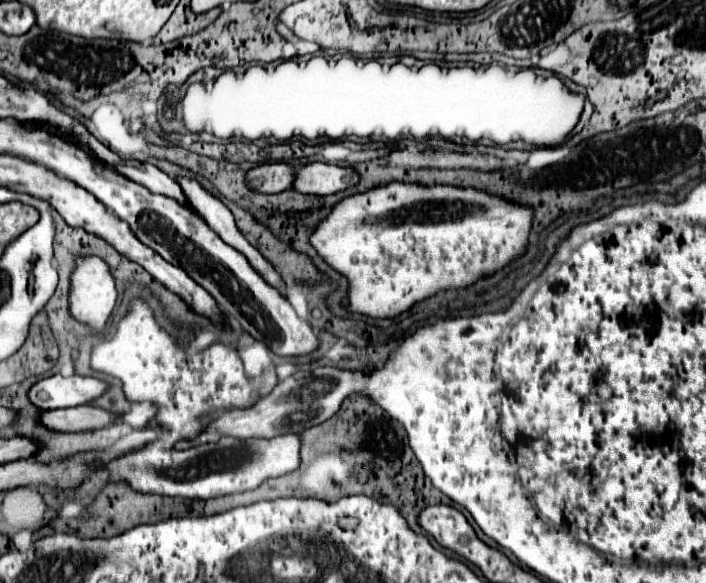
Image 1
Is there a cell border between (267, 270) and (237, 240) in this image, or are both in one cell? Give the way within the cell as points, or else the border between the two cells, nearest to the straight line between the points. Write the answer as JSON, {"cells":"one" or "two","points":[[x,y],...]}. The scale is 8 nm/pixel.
{"cells":"one","points":[[253,255]]}

